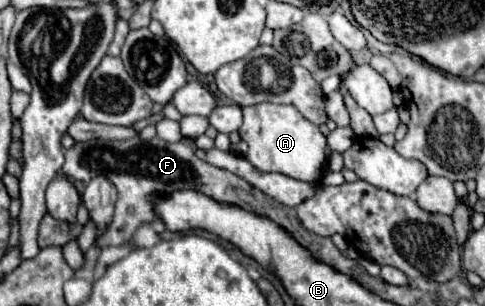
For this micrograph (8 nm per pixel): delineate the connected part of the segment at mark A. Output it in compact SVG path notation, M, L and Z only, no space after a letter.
M255 103L241 107L243 125L239 129L241 139L249 145L247 161L263 173L283 173L287 177L319 185L325 173L325 145L327 139L321 135L317 125L307 121L293 105Z

